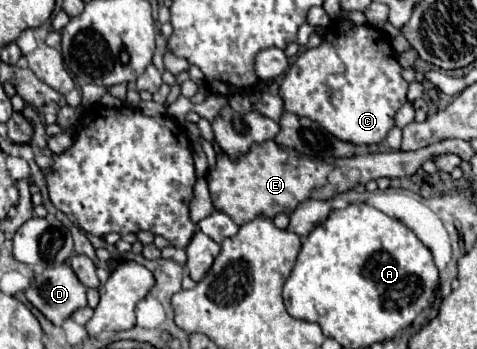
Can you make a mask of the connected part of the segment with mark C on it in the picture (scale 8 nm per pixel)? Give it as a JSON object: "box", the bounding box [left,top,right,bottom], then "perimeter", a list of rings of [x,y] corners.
{"box":[280,20,408,144],"perimeter":[[[334,20],[318,48],[310,48],[286,72],[280,96],[288,112],[310,118],[332,136],[352,144],[382,142],[394,126],[394,114],[406,102],[408,82],[400,76],[400,64],[390,38],[374,26],[356,26],[350,20]]]}

